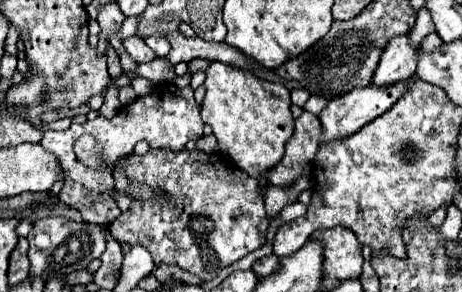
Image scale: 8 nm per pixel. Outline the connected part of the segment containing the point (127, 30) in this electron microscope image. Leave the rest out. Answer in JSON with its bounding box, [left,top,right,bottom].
[121,16,139,42]

